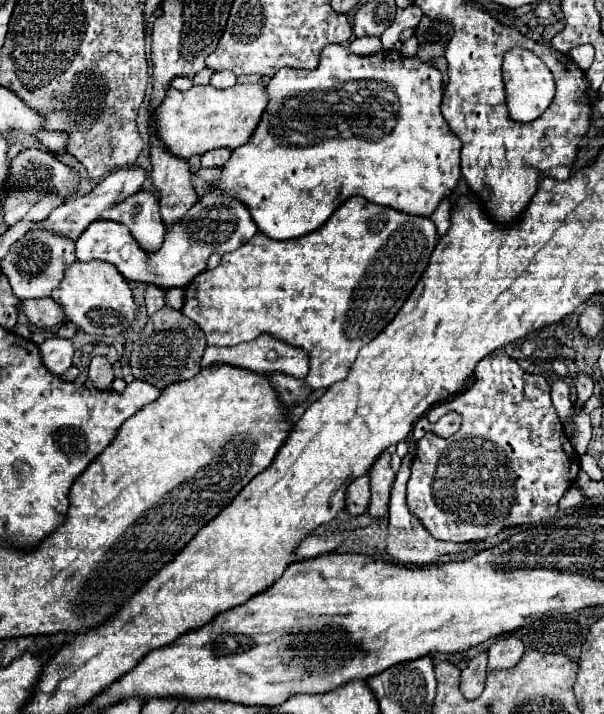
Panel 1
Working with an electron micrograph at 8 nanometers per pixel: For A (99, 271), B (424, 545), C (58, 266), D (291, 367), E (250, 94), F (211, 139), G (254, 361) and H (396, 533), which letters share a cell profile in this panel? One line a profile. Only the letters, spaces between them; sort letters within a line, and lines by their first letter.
A
B H
C
D G
E F

